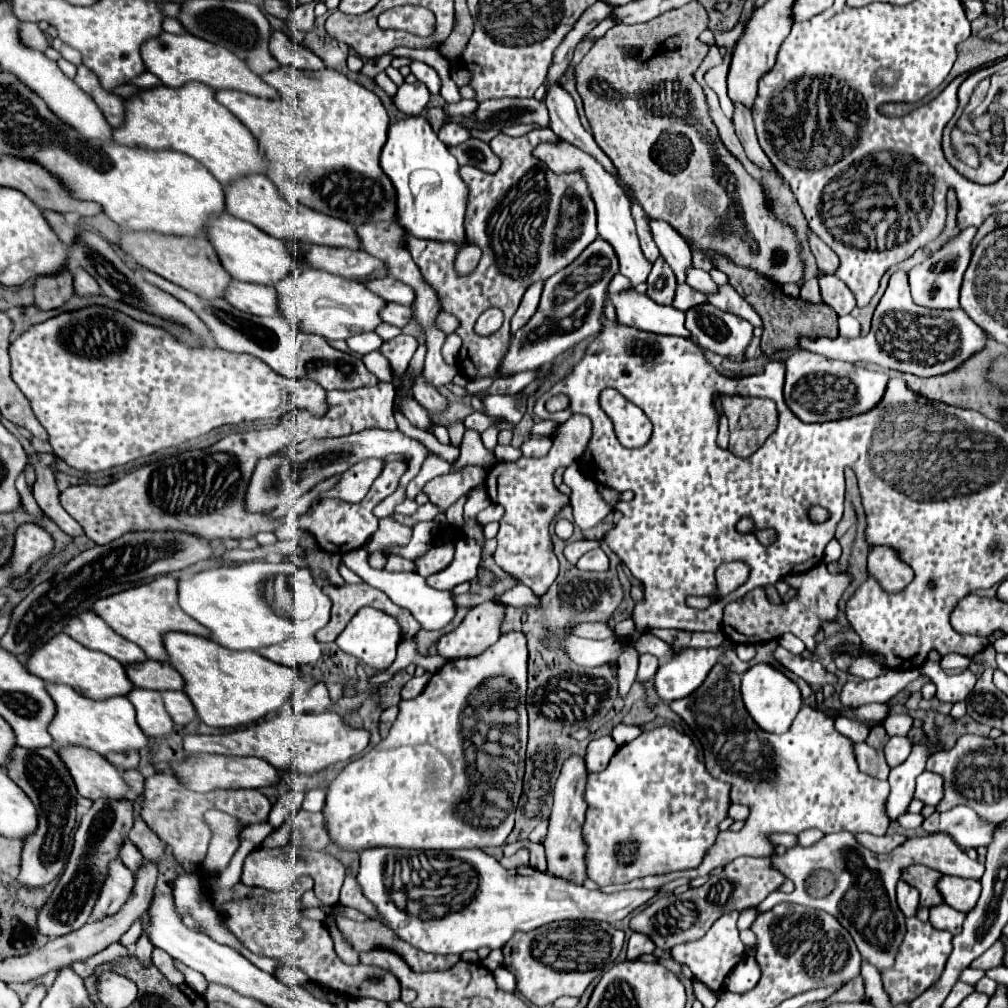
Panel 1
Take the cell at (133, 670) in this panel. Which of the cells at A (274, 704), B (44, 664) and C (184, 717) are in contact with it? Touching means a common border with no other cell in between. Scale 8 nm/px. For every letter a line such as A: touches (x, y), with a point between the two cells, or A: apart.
A: touches (179, 674)
B: touches (128, 677)
C: touches (172, 690)

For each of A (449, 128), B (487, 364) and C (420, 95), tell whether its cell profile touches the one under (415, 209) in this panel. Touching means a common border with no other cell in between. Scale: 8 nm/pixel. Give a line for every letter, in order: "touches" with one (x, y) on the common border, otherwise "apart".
A: touches (440, 140)
B: touches (465, 203)
C: touches (412, 114)

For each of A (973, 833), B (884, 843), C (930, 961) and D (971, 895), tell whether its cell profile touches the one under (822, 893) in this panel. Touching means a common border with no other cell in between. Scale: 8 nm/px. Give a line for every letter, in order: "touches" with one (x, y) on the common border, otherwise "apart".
A: touches (944, 833)
B: touches (873, 851)
C: touches (898, 948)
D: touches (962, 876)

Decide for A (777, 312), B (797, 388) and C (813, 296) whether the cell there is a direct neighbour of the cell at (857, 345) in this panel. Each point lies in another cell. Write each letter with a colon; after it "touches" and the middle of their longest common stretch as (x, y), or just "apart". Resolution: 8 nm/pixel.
A: touches (816, 338)
B: touches (842, 360)
C: apart

